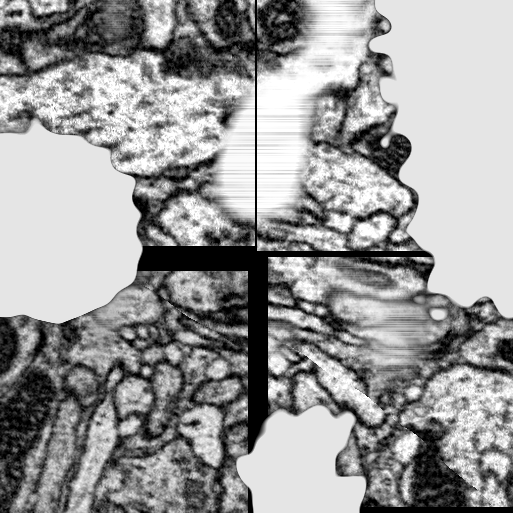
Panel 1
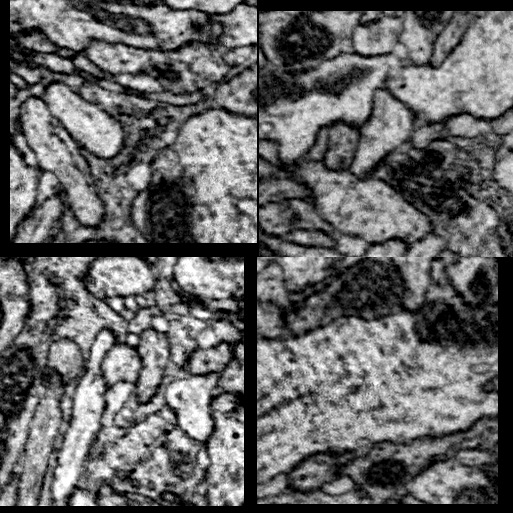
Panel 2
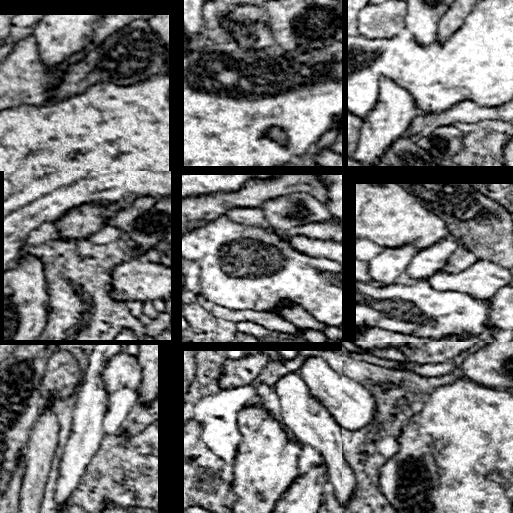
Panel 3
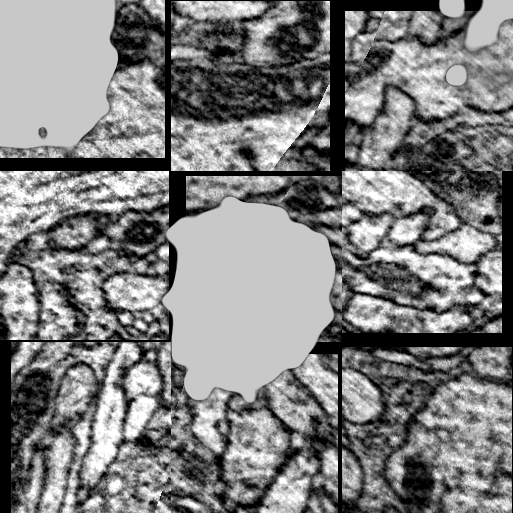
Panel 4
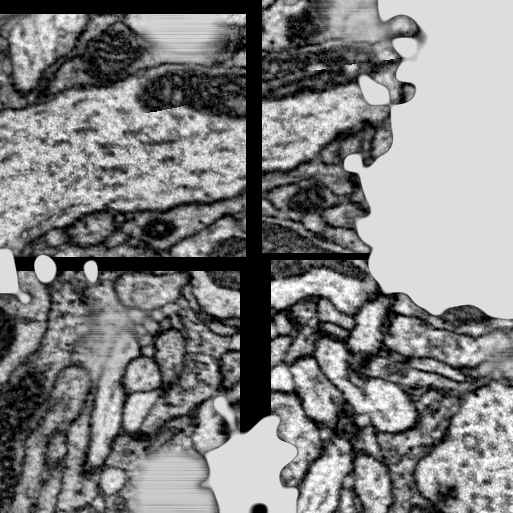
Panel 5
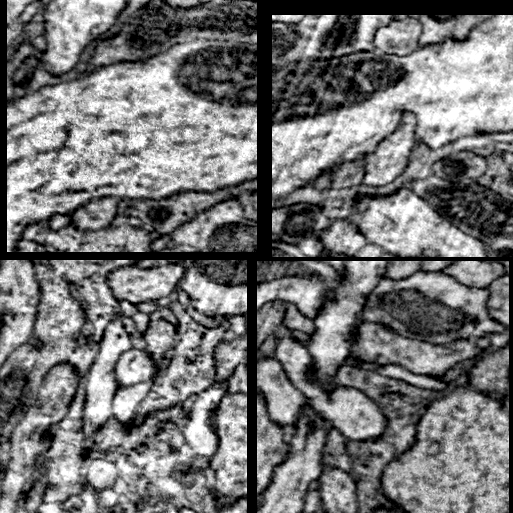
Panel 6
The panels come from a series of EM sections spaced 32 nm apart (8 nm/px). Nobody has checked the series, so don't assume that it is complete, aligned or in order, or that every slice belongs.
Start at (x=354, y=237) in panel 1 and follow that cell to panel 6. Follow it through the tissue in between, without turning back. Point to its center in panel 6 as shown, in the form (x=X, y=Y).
(x=331, y=344)

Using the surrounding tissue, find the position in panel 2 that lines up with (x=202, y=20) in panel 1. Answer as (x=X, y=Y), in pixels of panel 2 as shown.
(x=456, y=286)

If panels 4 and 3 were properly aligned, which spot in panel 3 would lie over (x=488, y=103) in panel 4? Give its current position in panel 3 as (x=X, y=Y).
(x=486, y=100)

